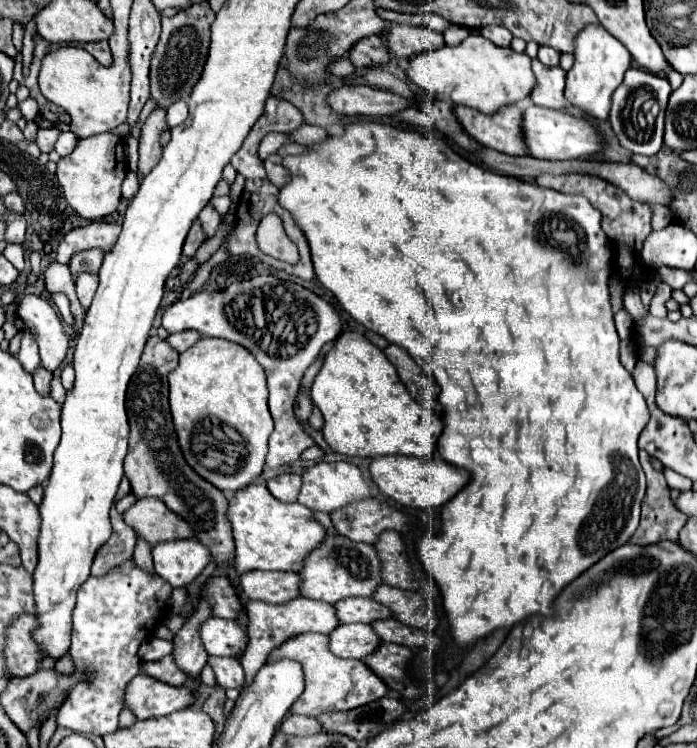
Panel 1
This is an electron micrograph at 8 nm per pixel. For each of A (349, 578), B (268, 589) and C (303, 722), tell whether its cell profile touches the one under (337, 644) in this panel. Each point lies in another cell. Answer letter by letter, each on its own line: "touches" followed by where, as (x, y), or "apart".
A: apart
B: apart
C: apart

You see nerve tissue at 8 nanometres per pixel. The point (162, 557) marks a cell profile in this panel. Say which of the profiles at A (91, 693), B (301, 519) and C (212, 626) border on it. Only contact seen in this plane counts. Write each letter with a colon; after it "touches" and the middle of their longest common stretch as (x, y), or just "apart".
A: touches (163, 579)
B: apart
C: apart

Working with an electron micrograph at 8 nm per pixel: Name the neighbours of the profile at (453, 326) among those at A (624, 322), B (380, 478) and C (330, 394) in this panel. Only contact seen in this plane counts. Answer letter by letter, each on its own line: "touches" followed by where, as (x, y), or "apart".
A: touches (616, 327)
B: touches (463, 486)
C: touches (442, 431)

